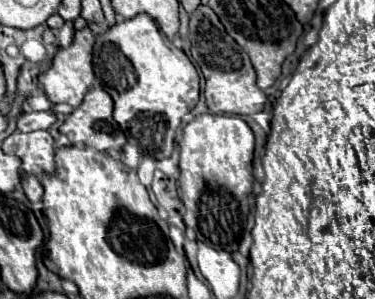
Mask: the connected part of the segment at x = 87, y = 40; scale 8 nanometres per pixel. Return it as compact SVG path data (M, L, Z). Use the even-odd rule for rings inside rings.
M83 28L83 30L75 32L73 44L69 48L57 50L51 68L39 76L39 84L43 84L45 94L49 96L51 102L55 102L55 104L67 102L75 108L83 102L85 92L93 86L93 80L95 80L95 74L93 74L93 44L95 44L95 34L89 28Z

